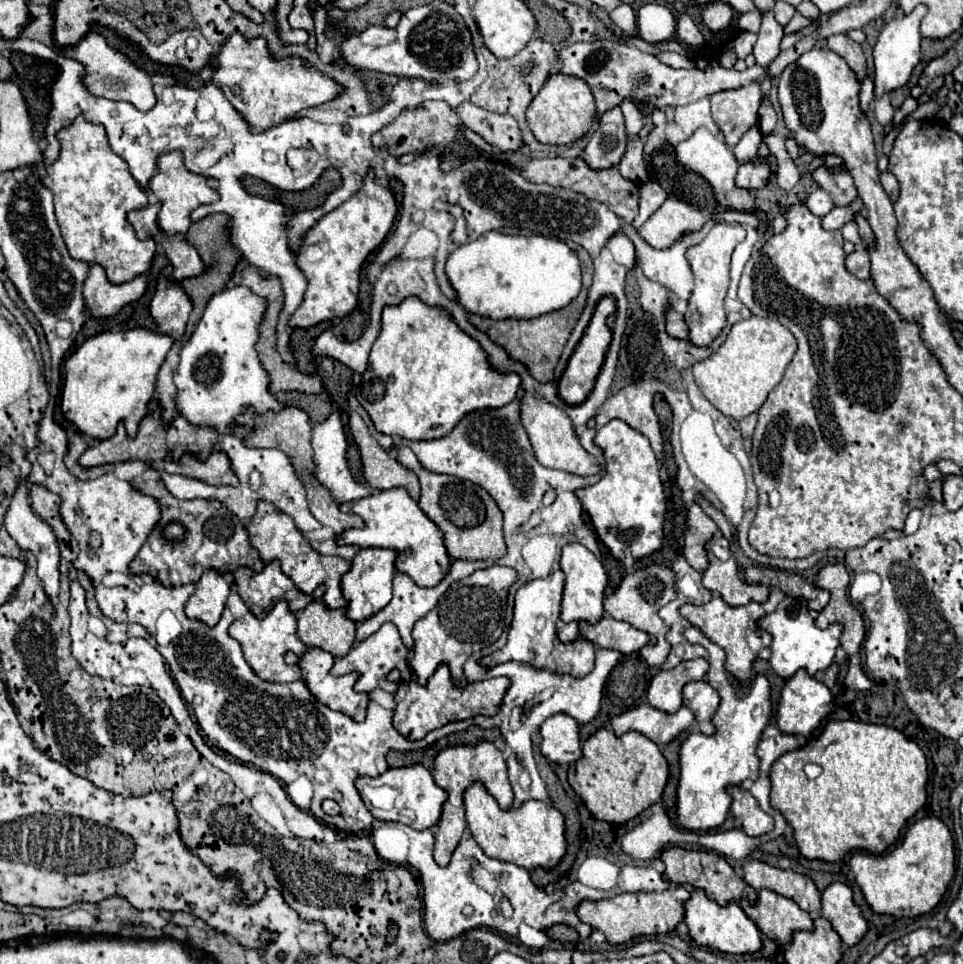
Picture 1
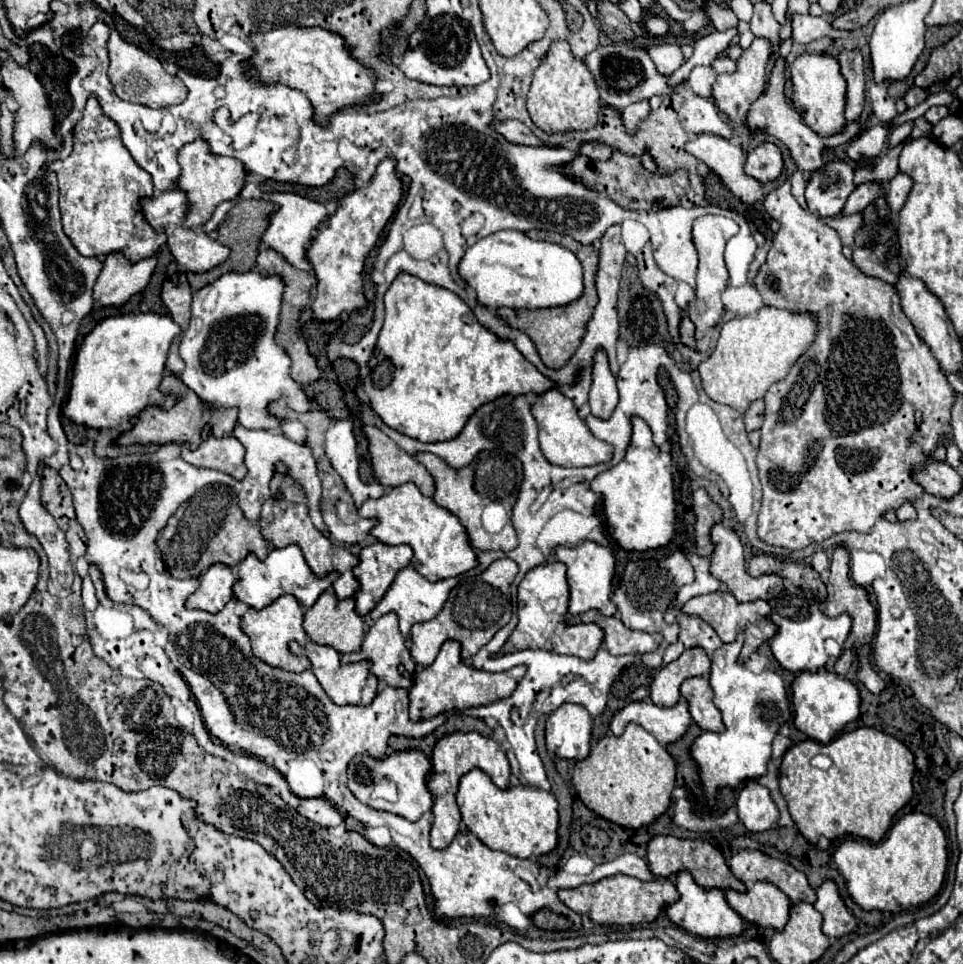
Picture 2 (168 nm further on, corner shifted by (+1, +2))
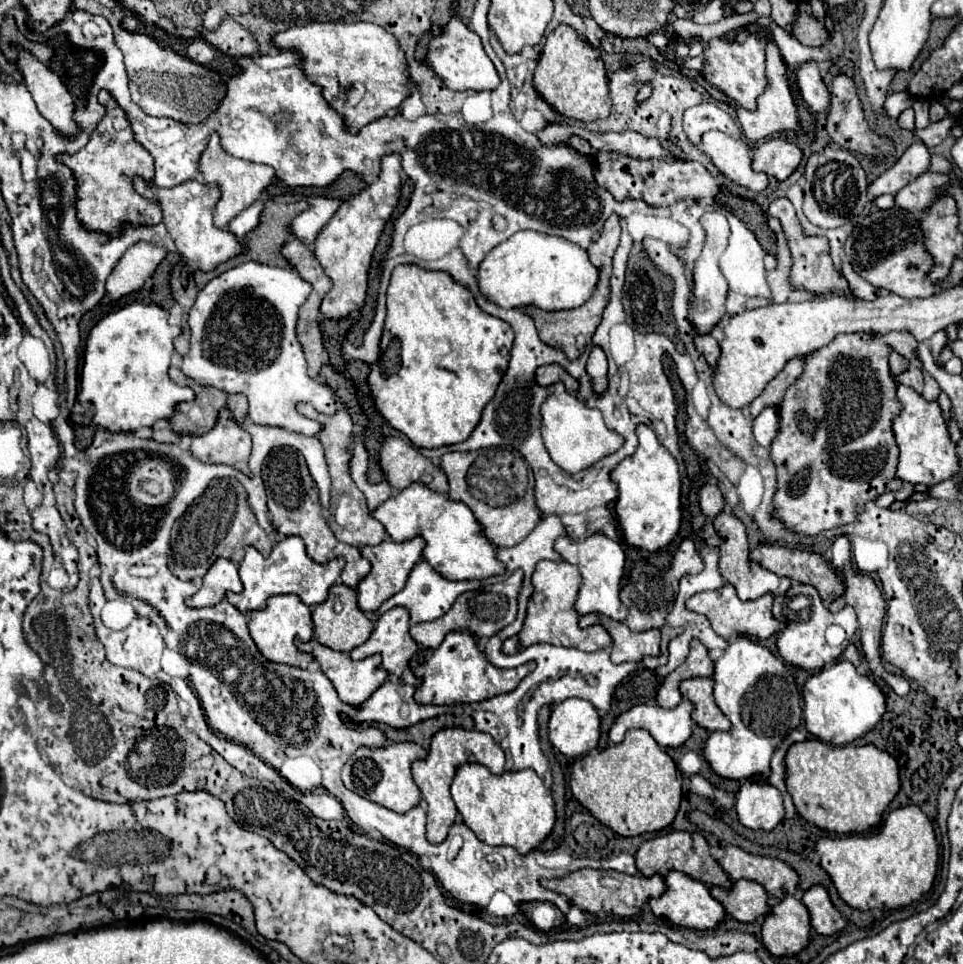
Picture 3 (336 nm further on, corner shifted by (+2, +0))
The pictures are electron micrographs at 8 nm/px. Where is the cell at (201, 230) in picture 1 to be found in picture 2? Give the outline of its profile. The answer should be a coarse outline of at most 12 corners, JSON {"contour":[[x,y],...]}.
{"contour":[[240,201],[220,225],[232,249],[222,265],[188,275],[194,291],[230,271],[256,267],[260,237],[278,205]]}

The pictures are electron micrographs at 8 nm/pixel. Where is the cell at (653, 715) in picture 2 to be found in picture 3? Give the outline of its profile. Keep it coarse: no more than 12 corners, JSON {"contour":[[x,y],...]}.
{"contour":[[693,703],[675,709],[633,705],[615,719],[609,739],[647,729],[661,747],[691,737]]}

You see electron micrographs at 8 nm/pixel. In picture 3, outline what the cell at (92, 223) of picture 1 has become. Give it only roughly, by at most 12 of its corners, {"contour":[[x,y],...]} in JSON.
{"contour":[[123,109],[105,117],[89,143],[57,155],[75,177],[77,221],[121,237],[161,223],[133,179],[153,183],[153,159]]}

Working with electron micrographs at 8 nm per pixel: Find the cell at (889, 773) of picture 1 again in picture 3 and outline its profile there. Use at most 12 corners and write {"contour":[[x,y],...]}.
{"contour":[[871,743],[789,747],[787,791],[807,823],[879,827],[901,789]]}

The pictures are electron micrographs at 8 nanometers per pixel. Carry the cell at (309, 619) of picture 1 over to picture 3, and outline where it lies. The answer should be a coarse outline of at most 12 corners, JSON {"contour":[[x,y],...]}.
{"contour":[[333,585],[315,605],[313,631],[333,651],[365,643],[373,623],[357,593]]}

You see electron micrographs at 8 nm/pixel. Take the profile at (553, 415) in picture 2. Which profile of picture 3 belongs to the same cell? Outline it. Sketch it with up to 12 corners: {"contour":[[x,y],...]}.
{"contour":[[563,383],[541,405],[551,459],[577,473],[621,449]]}

